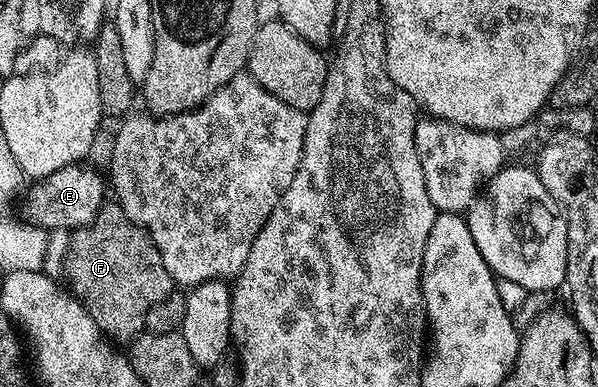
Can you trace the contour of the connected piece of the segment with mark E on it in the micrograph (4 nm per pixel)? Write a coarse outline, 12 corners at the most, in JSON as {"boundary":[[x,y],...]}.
{"boundary":[[70,164],[36,179],[22,215],[38,228],[85,227],[105,180]]}

